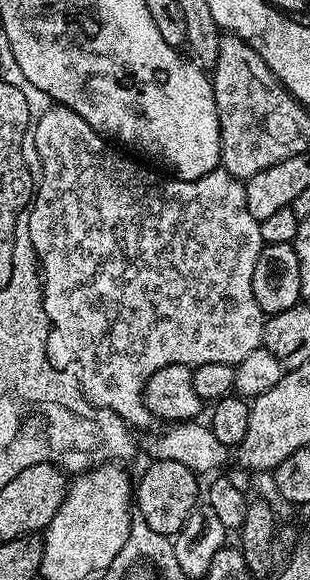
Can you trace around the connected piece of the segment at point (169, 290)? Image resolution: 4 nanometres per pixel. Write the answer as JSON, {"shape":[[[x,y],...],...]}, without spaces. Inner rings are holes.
{"shape":[[[54,104],[39,120],[33,121],[32,152],[33,155],[34,152],[38,155],[38,168],[42,171],[42,177],[37,177],[36,191],[28,208],[28,230],[40,265],[42,305],[46,317],[50,320],[51,329],[56,336],[58,332],[59,338],[66,343],[67,350],[74,355],[74,360],[78,363],[76,379],[85,399],[98,408],[112,410],[131,429],[149,429],[152,417],[148,406],[142,401],[142,391],[146,389],[148,378],[152,378],[156,370],[173,364],[197,366],[208,362],[224,362],[237,366],[241,360],[248,358],[248,354],[252,354],[252,350],[262,347],[264,314],[260,306],[256,306],[256,294],[252,294],[252,270],[256,270],[256,258],[260,258],[263,243],[260,221],[248,214],[246,186],[243,181],[228,174],[221,166],[204,174],[204,178],[195,180],[180,180],[166,174],[157,176],[145,168],[145,163],[119,151],[107,137],[101,136],[95,128],[88,126],[88,122],[80,118],[80,114],[64,107],[63,104]]]}

